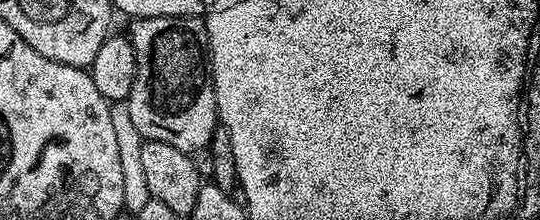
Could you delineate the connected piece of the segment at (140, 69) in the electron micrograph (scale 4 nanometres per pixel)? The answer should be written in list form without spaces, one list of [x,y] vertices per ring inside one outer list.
[[[202,16],[141,17],[132,20],[130,24],[129,36],[137,55],[137,75],[126,103],[137,131],[146,140],[169,143],[169,147],[177,147],[177,151],[182,153],[195,155],[198,149],[206,150],[217,128],[213,58],[206,20]]]

